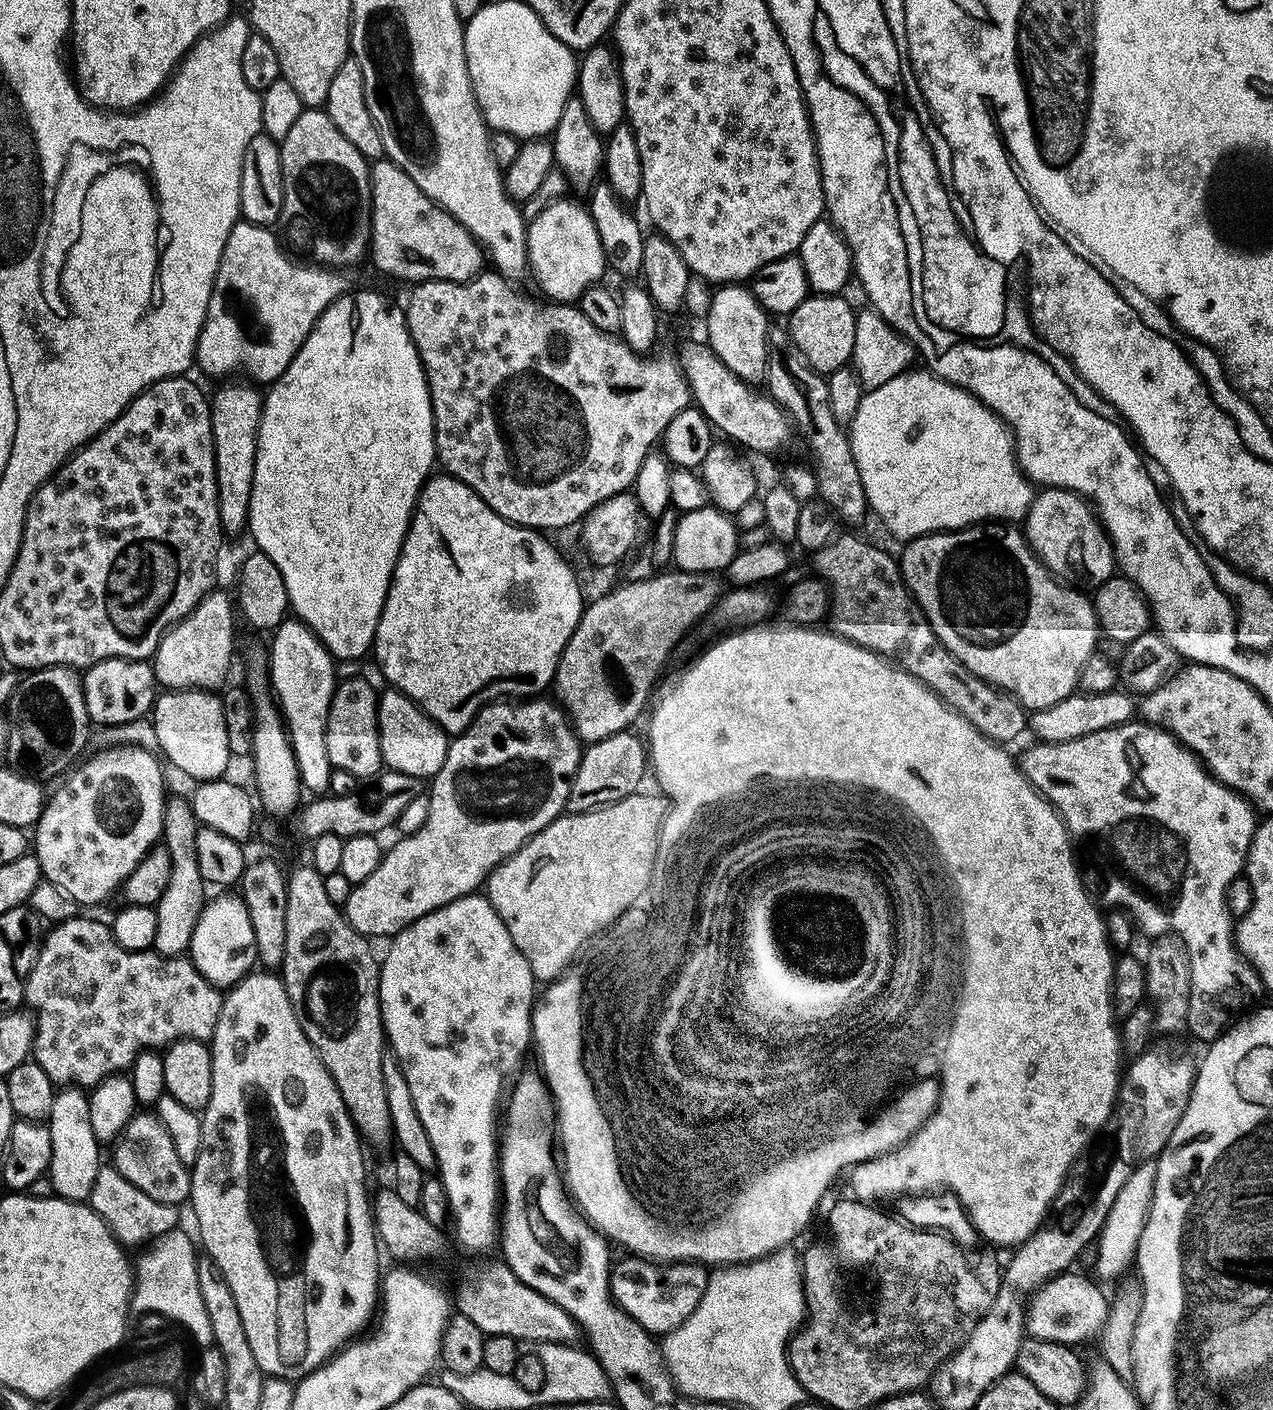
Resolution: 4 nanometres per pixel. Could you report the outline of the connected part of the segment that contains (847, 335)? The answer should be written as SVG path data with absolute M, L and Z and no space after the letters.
M812 294L790 313L788 328L792 331L791 343L806 354L813 371L827 374L845 367L851 361L854 350L854 334L857 313L852 304L840 294L821 296Z

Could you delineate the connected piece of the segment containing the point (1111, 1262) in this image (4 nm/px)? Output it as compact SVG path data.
M1150 1158L1140 1163L1136 1168L1127 1173L1128 1178L1121 1188L1115 1193L1114 1206L1107 1215L1106 1222L1102 1225L1100 1235L1096 1242L1096 1263L1094 1265L1095 1275L1099 1278L1121 1277L1131 1267L1137 1250L1137 1243L1141 1238L1142 1230L1145 1228L1145 1218L1149 1214L1149 1206L1152 1205L1154 1182L1157 1178L1156 1159Z

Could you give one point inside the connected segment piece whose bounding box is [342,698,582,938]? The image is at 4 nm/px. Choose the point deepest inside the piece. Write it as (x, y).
(506, 777)

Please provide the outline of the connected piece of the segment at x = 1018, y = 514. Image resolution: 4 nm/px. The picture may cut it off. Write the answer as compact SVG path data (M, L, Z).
M907 370L886 382L885 385L878 386L877 389L872 391L865 391L863 398L860 399L858 414L854 414L850 425L852 457L858 466L858 474L862 478L862 486L866 490L869 509L873 513L877 512L880 515L881 522L888 527L887 531L891 535L904 542L915 540L917 536L926 536L930 532L947 532L958 528L967 528L981 522L1023 521L1027 517L1028 508L1032 504L1034 484L1020 470L1020 465L1016 458L1014 437L1008 425L996 413L990 411L977 396L973 396L966 389L959 388L957 384L943 380L940 376L935 376L933 372L927 370L914 371Z

